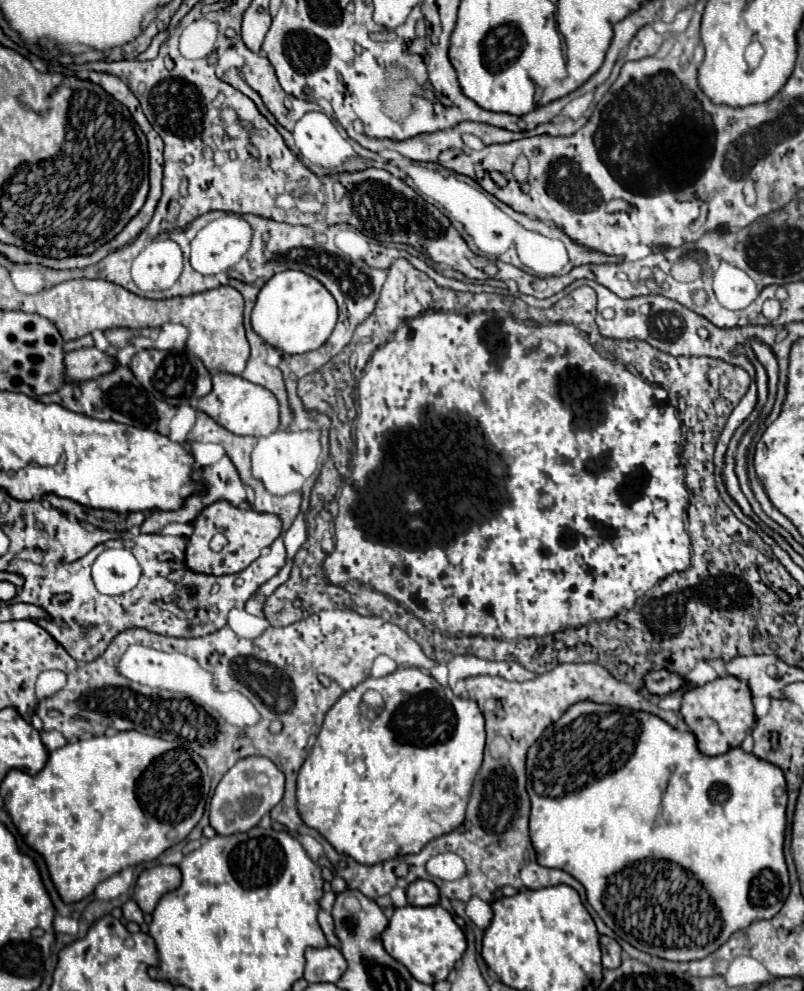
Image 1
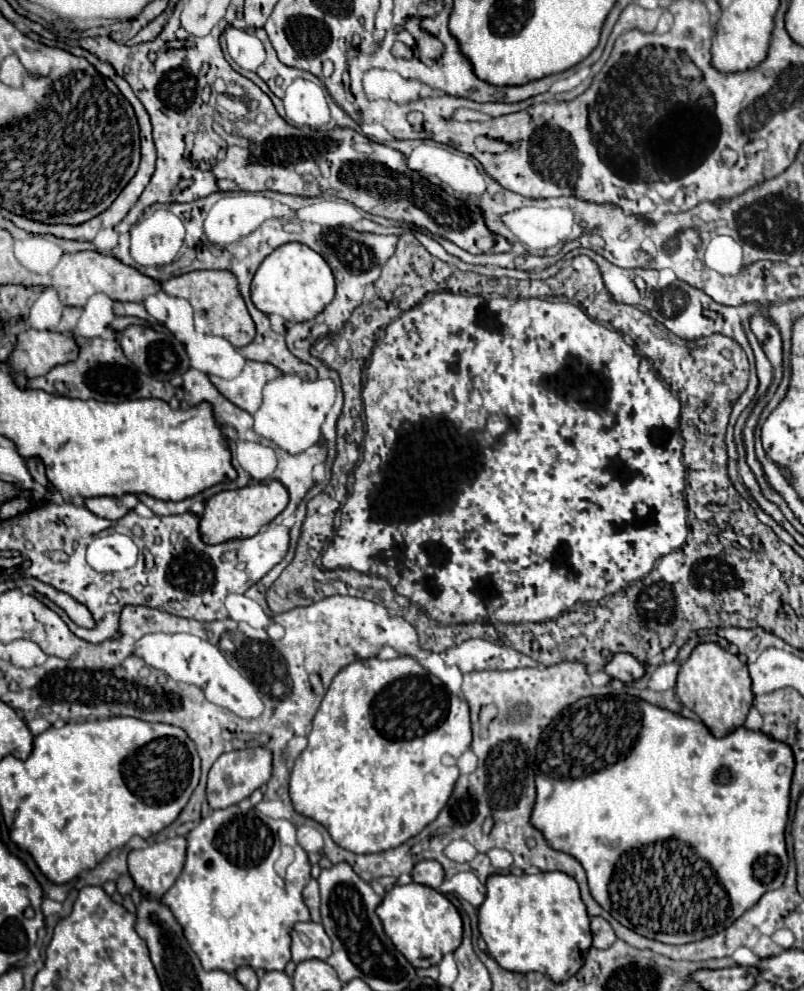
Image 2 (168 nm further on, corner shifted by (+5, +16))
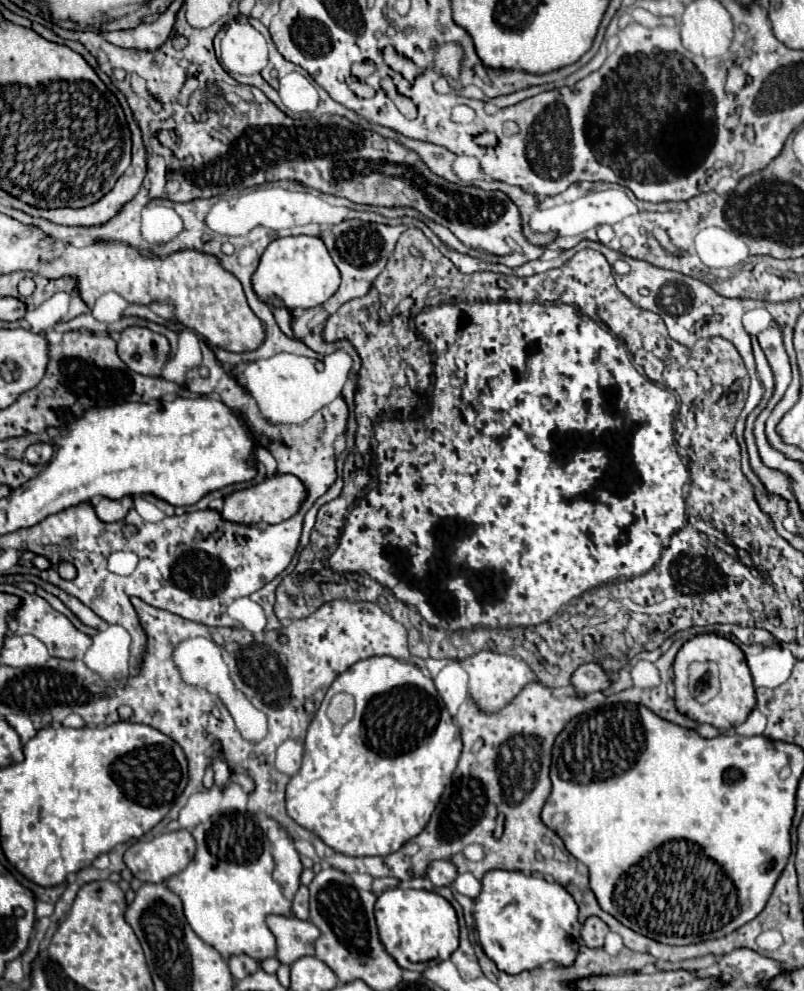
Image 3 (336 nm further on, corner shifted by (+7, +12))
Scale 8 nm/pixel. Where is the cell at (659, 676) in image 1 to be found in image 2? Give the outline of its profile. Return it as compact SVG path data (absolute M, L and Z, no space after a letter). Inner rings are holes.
M623 652L623 654L613 656L613 660L605 666L605 672L611 678L617 678L625 684L631 684L633 680L639 680L639 678L645 676L645 662Z

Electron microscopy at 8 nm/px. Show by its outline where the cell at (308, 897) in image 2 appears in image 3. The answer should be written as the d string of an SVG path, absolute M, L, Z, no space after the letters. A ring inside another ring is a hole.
M303 884L299 886L299 890L293 898L291 912L301 920L309 920L309 890L307 890L307 886L303 886Z

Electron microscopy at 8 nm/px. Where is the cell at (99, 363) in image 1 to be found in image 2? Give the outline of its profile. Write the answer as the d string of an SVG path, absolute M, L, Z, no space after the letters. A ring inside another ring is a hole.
M19 332L17 348L11 358L3 364L3 370L23 372L27 378L43 376L53 366L73 362L79 356L79 344L73 336L61 332Z

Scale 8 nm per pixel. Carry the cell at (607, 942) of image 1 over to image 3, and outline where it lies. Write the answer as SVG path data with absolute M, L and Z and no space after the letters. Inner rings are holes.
M589 916L583 924L583 930L581 930L581 938L583 942L589 946L589 948L601 948L603 946L603 940L609 932L609 926L597 918L597 916Z

